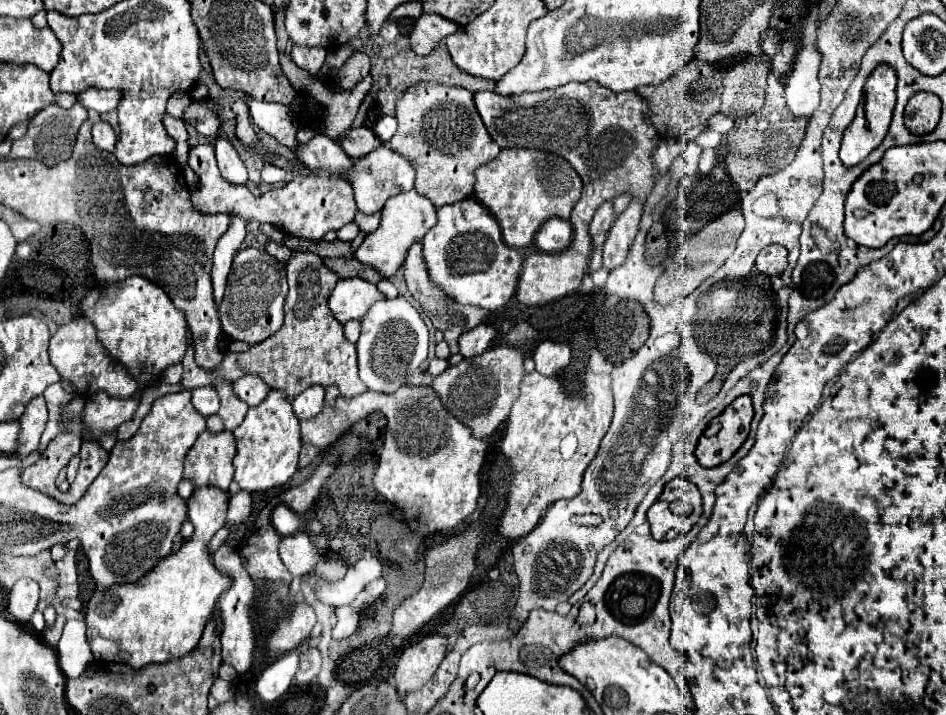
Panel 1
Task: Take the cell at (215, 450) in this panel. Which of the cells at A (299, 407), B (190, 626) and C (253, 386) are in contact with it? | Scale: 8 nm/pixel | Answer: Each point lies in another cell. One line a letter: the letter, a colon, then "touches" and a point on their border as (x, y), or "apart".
A: apart
B: touches (212, 485)
C: apart

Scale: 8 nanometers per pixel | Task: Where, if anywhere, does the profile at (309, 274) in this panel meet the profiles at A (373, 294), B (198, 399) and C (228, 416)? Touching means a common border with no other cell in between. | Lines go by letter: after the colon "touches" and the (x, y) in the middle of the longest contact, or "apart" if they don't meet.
A: touches (329, 306)
B: touches (203, 386)
C: touches (222, 382)

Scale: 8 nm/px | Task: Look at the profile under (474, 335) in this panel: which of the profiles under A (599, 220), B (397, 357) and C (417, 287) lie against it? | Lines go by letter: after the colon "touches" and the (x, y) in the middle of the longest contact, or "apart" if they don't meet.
A: apart
B: apart
C: touches (466, 331)

